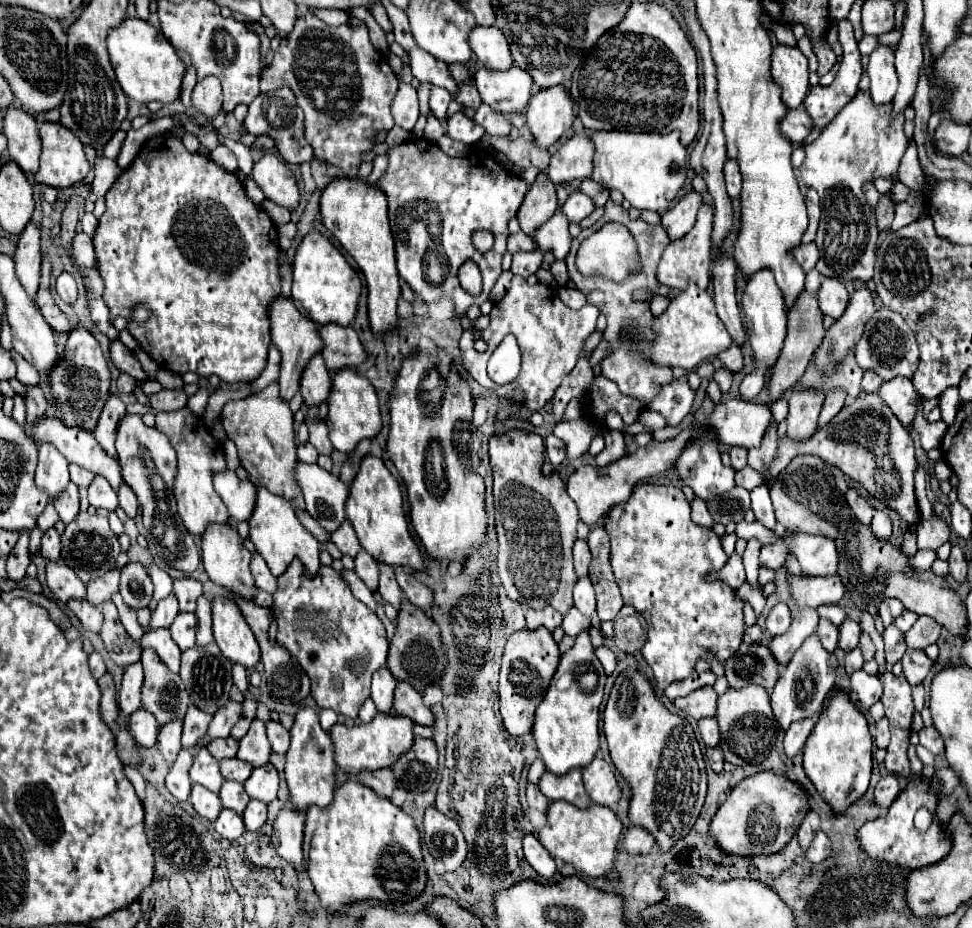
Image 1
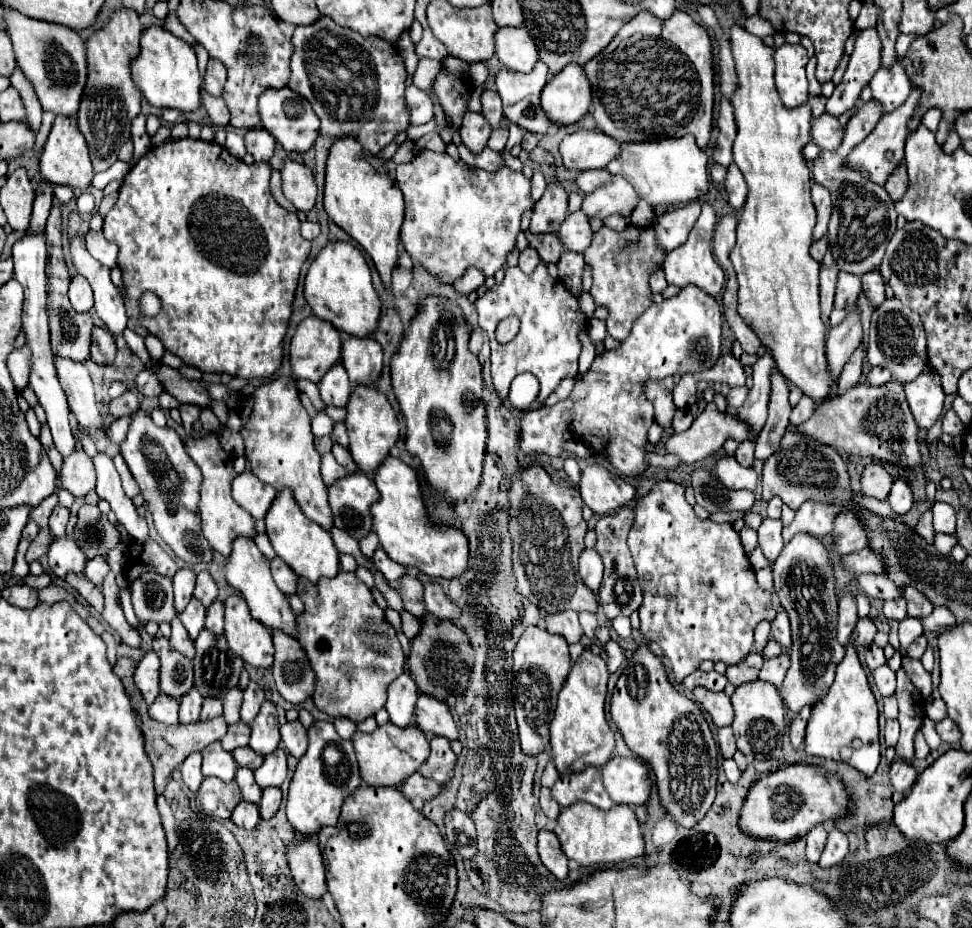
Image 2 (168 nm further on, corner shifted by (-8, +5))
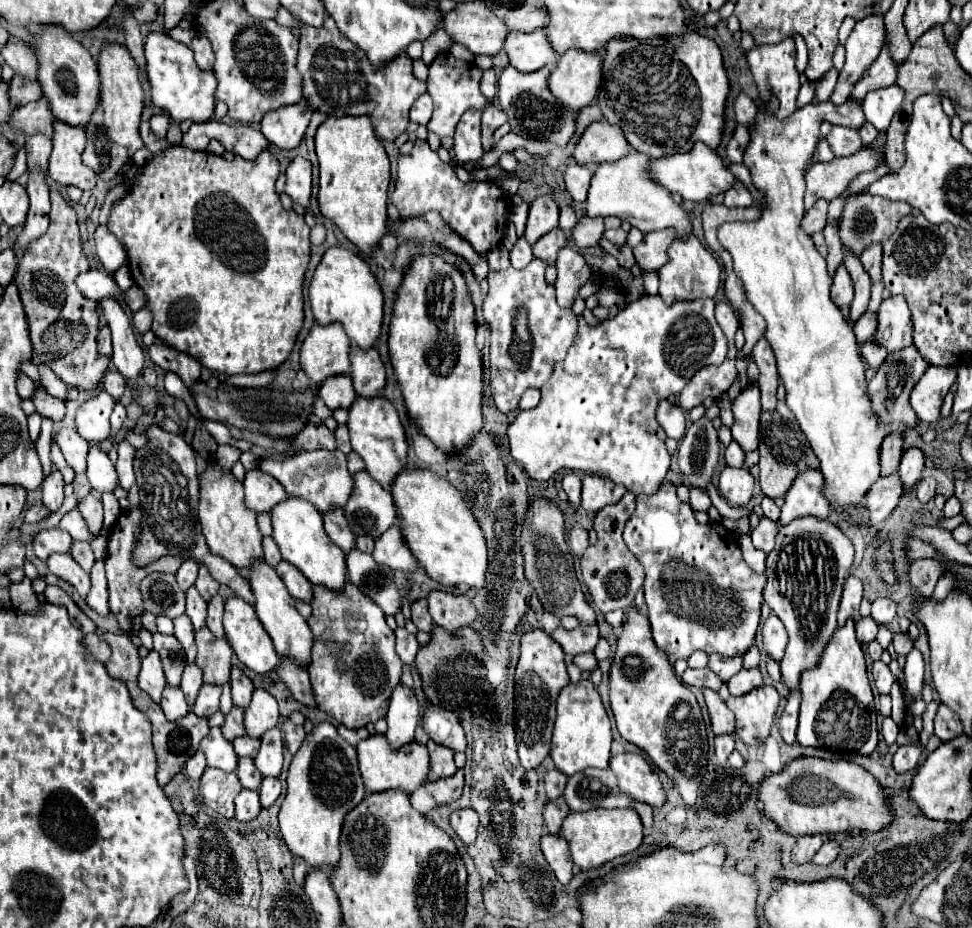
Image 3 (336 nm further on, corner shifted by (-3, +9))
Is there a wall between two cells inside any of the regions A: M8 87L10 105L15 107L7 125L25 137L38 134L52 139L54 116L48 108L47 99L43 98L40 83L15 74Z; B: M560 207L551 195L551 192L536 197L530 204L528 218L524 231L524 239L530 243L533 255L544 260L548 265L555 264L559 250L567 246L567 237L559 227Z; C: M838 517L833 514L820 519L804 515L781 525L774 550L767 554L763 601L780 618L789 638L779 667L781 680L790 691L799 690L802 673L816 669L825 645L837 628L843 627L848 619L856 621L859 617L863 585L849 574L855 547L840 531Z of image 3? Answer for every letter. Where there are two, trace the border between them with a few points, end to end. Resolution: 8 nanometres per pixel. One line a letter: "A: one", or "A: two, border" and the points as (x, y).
A: two, border (42, 97), (28, 103), (15, 108)
B: two, border (558, 227), (550, 229), (530, 244)
C: two, border (850, 574), (842, 584), (836, 613), (836, 624), (838, 626)

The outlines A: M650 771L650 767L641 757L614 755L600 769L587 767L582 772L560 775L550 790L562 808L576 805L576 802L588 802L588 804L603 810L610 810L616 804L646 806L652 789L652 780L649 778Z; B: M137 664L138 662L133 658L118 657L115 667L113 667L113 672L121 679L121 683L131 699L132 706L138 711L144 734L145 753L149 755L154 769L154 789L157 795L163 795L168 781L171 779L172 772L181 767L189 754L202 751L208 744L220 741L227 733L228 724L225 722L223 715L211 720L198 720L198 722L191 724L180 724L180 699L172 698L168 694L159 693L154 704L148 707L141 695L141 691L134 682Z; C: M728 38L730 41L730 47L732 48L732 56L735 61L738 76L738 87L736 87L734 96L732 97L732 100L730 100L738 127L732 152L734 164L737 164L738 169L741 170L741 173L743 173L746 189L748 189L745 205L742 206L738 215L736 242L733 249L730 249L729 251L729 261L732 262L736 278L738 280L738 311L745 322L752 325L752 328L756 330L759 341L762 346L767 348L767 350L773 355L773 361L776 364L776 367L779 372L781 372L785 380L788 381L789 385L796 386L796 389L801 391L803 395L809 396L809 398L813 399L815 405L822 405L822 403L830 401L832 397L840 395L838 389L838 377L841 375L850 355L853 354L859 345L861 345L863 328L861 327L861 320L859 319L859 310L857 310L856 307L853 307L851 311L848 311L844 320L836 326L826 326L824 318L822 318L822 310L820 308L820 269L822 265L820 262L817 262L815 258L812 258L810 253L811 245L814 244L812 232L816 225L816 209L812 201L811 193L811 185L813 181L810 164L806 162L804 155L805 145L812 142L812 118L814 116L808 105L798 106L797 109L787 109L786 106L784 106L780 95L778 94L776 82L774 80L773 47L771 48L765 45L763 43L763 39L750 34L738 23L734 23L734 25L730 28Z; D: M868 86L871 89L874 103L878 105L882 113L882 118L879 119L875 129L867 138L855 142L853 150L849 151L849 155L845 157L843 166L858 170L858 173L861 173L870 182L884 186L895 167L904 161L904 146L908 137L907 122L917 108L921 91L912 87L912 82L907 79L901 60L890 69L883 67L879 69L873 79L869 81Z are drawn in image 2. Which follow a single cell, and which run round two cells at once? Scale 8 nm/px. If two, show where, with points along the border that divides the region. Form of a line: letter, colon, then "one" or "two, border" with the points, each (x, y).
A: two, border (600, 768), (602, 784), (608, 795), (616, 803)
B: two, border (148, 707), (149, 715), (157, 721), (168, 725), (179, 724)
C: two, border (829, 327), (825, 338), (826, 359), (828, 369), (837, 377)
D: two, border (912, 87), (900, 105), (882, 115)

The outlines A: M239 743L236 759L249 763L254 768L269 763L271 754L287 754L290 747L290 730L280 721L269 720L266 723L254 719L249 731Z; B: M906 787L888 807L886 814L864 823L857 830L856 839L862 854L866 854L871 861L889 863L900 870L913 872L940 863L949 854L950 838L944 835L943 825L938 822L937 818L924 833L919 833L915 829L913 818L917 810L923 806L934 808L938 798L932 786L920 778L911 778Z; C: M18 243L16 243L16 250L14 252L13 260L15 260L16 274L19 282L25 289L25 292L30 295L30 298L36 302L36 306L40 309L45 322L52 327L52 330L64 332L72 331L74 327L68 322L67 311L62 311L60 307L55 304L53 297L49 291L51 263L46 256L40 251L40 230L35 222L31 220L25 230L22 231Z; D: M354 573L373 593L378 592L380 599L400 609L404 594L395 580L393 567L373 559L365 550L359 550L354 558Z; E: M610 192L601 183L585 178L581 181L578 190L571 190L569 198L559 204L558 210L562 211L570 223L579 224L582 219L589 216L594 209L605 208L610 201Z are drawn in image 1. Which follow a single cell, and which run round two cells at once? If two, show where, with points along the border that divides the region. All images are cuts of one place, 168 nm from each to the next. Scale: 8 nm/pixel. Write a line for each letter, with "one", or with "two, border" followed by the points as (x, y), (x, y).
A: two, border (266, 723), (265, 733), (272, 751)
B: one
C: two, border (42, 254), (38, 290), (35, 295), (36, 301)
D: two, border (378, 562), (377, 577), (378, 591)
E: two, border (578, 190), (586, 194), (596, 207)

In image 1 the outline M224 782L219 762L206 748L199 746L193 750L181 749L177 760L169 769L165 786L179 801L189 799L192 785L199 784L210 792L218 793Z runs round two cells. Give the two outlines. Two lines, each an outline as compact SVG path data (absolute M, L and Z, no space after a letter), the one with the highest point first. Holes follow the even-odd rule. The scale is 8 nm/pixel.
M199 746L193 749L193 764L190 767L190 778L193 784L202 785L210 792L218 793L224 782L219 768L219 762L206 748Z
M182 748L165 779L167 790L179 801L189 799L192 785L194 785L189 774L190 767L193 764L193 756L193 750Z

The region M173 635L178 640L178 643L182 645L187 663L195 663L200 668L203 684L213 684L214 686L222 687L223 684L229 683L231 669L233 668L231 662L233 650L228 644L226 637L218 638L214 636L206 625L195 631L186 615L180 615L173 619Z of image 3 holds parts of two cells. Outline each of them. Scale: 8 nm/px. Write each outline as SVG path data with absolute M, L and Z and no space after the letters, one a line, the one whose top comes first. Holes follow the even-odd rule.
M180 615L173 619L173 635L178 640L178 643L182 645L187 663L195 663L197 655L195 630L186 615Z
M206 625L195 631L197 655L195 665L202 672L203 684L221 686L229 683L231 676L232 647L226 637L218 638Z

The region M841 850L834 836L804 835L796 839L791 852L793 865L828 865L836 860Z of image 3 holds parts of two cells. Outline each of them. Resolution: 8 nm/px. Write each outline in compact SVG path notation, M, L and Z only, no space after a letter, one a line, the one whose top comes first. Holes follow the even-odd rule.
M820 834L797 837L793 849L790 850L793 865L811 863L812 857L820 850L825 839L826 836Z
M826 836L825 842L822 843L822 847L814 857L812 857L811 863L814 865L828 865L836 860L841 850L840 843L835 840L834 836Z

